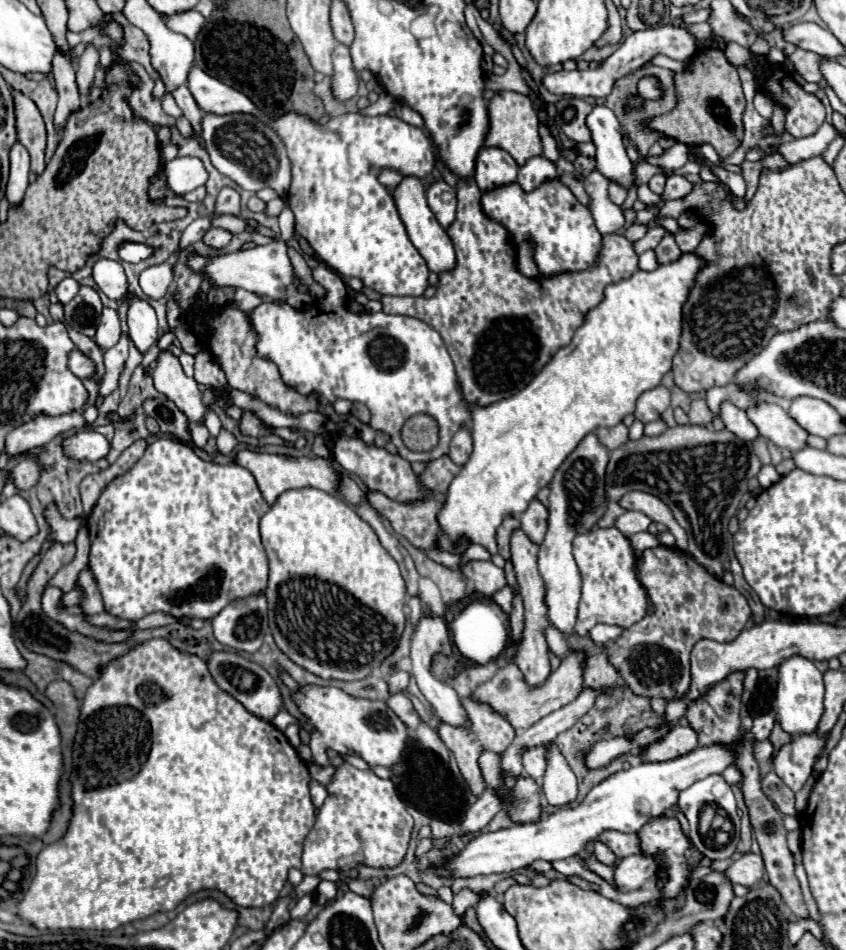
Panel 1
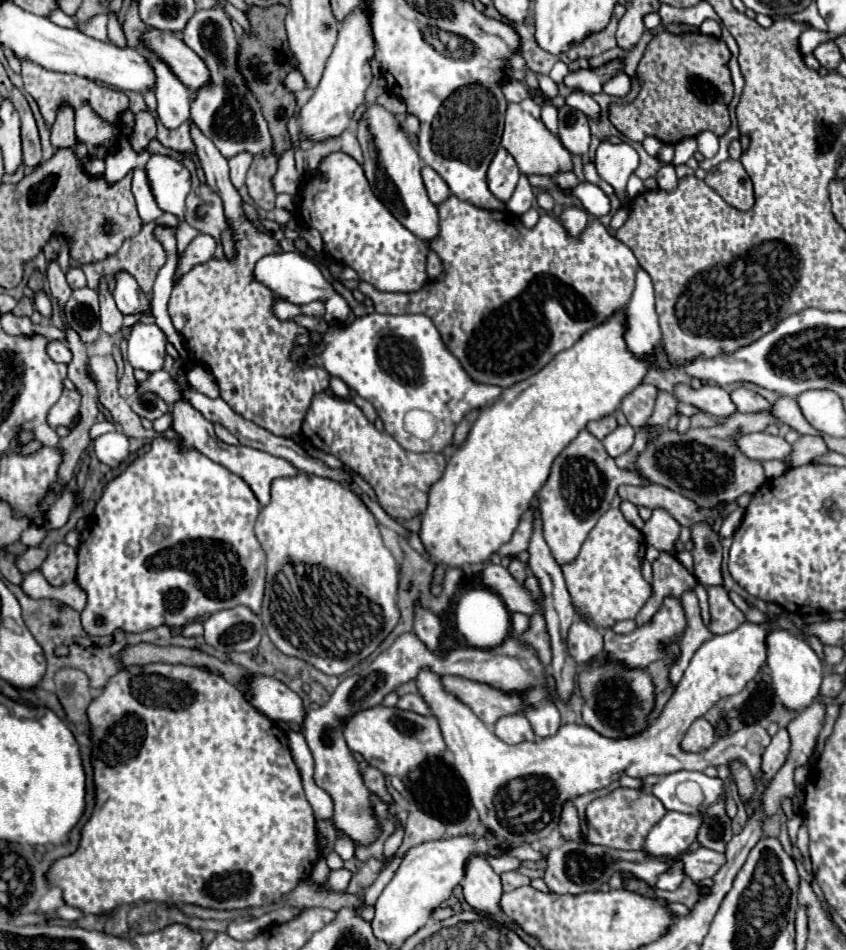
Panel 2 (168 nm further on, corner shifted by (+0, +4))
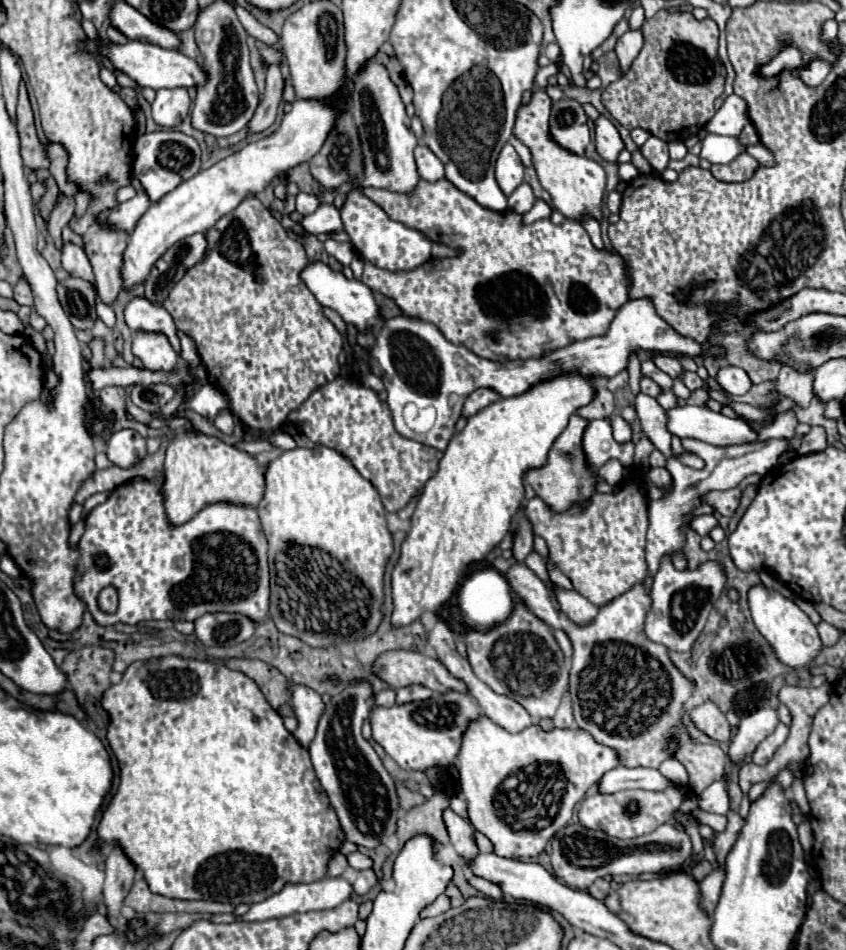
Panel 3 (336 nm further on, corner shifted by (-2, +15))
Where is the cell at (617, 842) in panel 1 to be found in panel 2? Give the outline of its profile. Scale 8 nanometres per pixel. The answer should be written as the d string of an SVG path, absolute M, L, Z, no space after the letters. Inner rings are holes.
M620 786L612 790L610 794L596 798L588 804L586 840L590 844L600 844L600 846L610 846L610 848L642 848L648 832L664 814L666 814L666 808L650 792L630 790L630 788Z

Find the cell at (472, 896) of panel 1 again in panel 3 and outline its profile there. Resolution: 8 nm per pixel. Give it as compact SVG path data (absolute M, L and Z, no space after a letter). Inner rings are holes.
M440 895L430 907L426 907L422 913L420 913L420 917L434 917L434 915L438 915L438 913L446 913L450 909L450 899L446 897L446 895Z

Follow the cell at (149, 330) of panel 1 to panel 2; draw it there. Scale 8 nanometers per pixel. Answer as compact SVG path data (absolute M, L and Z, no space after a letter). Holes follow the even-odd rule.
M138 322L128 338L128 362L132 368L146 372L158 372L164 368L166 358L166 338L162 330L154 324Z

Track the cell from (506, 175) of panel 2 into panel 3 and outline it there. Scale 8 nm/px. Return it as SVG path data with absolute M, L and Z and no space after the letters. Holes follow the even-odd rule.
M510 143L502 147L496 159L496 181L504 195L510 195L524 181L524 165Z

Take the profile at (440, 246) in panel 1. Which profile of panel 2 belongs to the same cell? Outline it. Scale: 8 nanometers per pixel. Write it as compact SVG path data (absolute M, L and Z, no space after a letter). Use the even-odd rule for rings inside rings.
M366 104L364 114L356 122L356 138L362 146L362 154L364 154L362 168L374 196L394 214L396 220L400 220L420 240L430 242L432 238L436 238L438 210L430 202L422 176L420 176L422 160L408 132L396 120L396 116L380 104Z

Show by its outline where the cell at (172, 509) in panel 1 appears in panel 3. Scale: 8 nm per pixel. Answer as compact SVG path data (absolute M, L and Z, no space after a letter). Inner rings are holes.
M164 471L156 479L142 481L126 481L118 485L104 503L96 505L86 519L86 531L78 543L80 559L74 575L74 593L86 603L98 625L114 625L114 623L140 623L140 621L196 621L206 613L230 611L242 613L256 623L268 615L268 599L270 599L270 583L268 583L268 559L266 559L266 537L262 533L262 525L254 507L238 505L230 501L210 503L202 511L198 511L190 521L182 525L170 523L164 507ZM106 557L108 567L98 567L96 559ZM112 585L118 591L118 611L114 615L106 615L98 609L96 597L98 593Z

